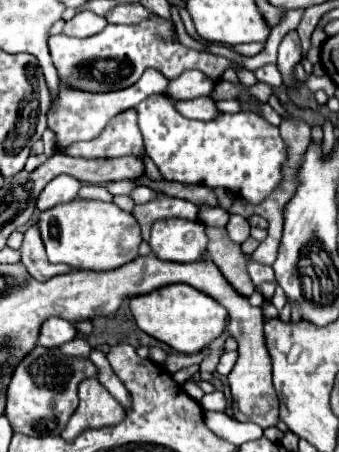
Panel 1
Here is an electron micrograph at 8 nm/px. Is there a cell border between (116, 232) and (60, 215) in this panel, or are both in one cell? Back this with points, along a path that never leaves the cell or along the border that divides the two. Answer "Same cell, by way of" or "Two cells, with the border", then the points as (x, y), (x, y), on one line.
Same cell, by way of (97, 238)

